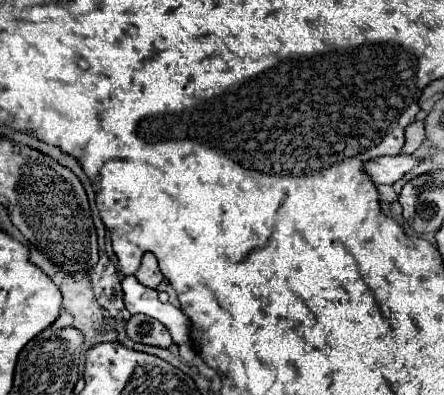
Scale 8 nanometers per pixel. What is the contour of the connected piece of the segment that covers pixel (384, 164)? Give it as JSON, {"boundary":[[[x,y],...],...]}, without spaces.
{"boundary":[[[395,155],[395,157],[377,157],[373,161],[367,163],[367,173],[371,175],[371,179],[379,185],[379,183],[387,183],[393,185],[395,181],[399,181],[403,175],[407,175],[419,161],[423,161],[423,157],[415,157],[415,155]]]}

